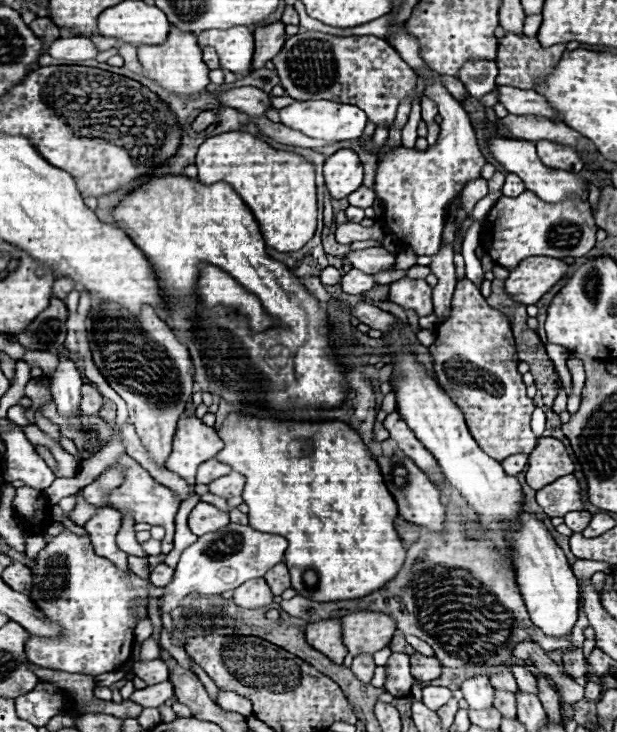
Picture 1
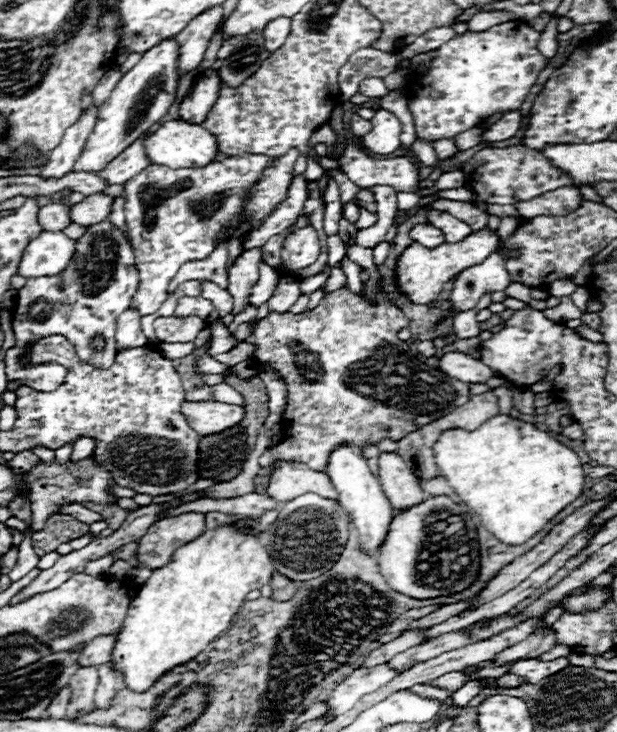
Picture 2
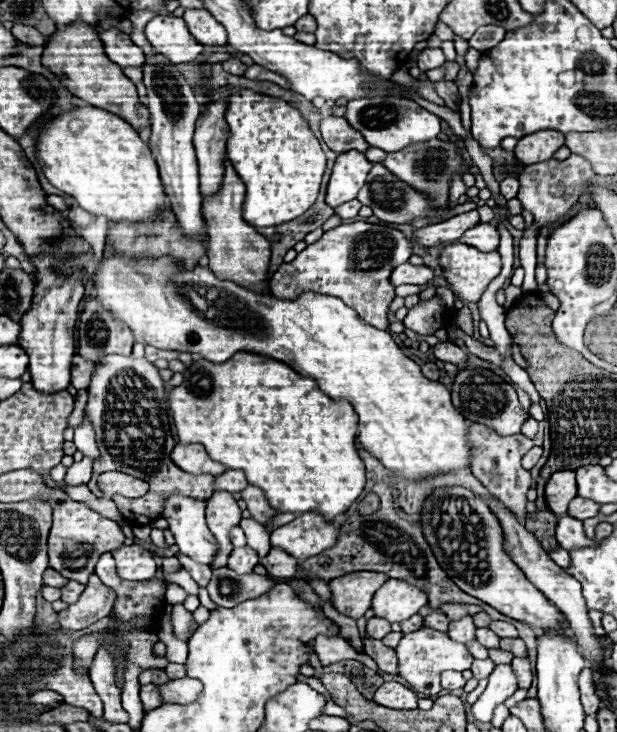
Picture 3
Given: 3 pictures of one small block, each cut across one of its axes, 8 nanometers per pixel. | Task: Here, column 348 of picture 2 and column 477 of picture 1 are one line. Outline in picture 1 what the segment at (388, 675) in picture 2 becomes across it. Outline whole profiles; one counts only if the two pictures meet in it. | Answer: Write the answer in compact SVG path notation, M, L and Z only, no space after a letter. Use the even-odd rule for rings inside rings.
M474 676L462 682L460 690L464 692L466 702L470 704L470 708L474 710L484 710L492 706L494 700L494 688L490 686L486 676Z

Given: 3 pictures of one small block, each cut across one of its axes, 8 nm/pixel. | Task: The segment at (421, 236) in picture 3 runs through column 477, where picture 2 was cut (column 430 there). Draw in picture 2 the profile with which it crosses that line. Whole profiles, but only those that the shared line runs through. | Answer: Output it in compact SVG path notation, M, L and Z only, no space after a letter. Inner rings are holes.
M430 210L426 214L426 218L428 218L428 224L432 224L438 230L442 230L446 242L460 242L460 240L464 240L472 232L468 224L462 224L462 220L456 220L448 212Z

